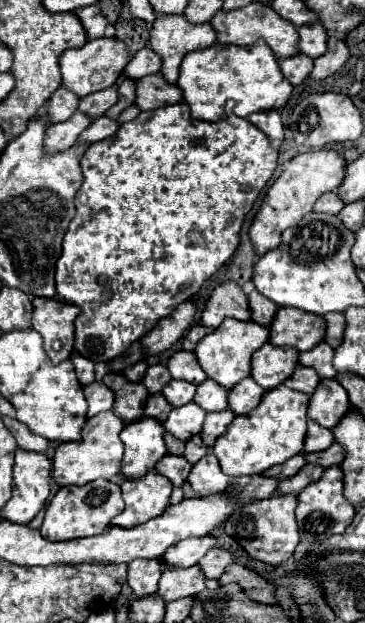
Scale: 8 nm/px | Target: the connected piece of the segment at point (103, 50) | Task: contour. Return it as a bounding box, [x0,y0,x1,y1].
[60,37,130,97]

